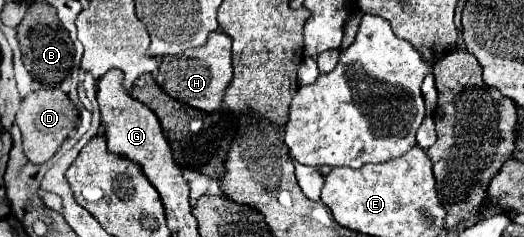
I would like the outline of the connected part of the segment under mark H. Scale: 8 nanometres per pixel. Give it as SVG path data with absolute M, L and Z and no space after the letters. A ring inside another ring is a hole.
M214 31L208 37L208 43L196 49L188 49L186 53L180 53L178 57L164 57L154 79L166 91L172 99L186 103L194 109L200 109L204 113L214 113L222 105L224 89L228 87L232 79L232 39L222 33Z

